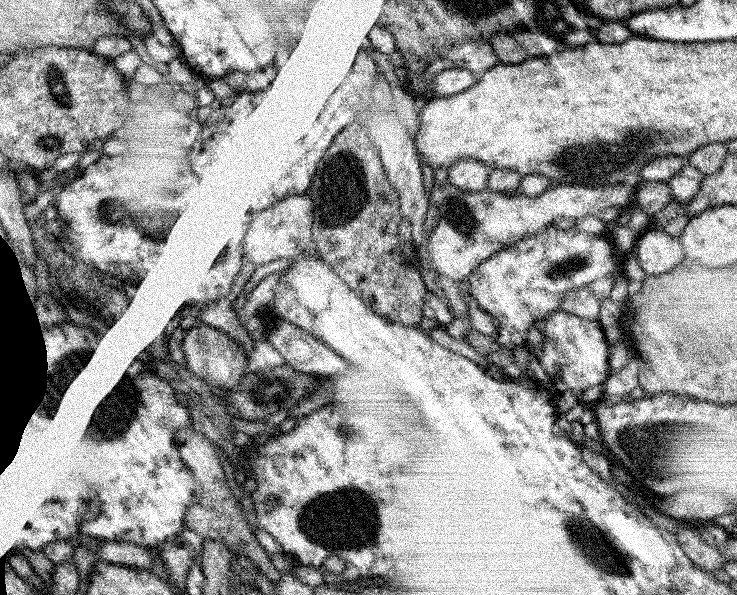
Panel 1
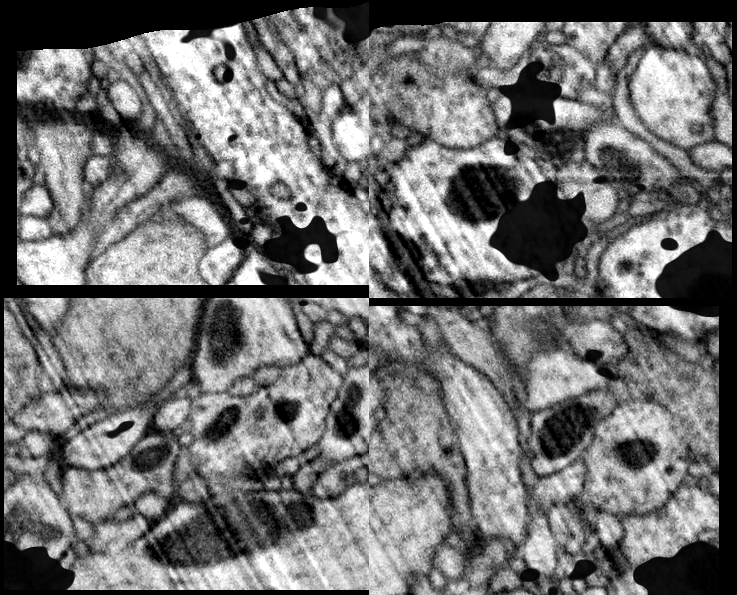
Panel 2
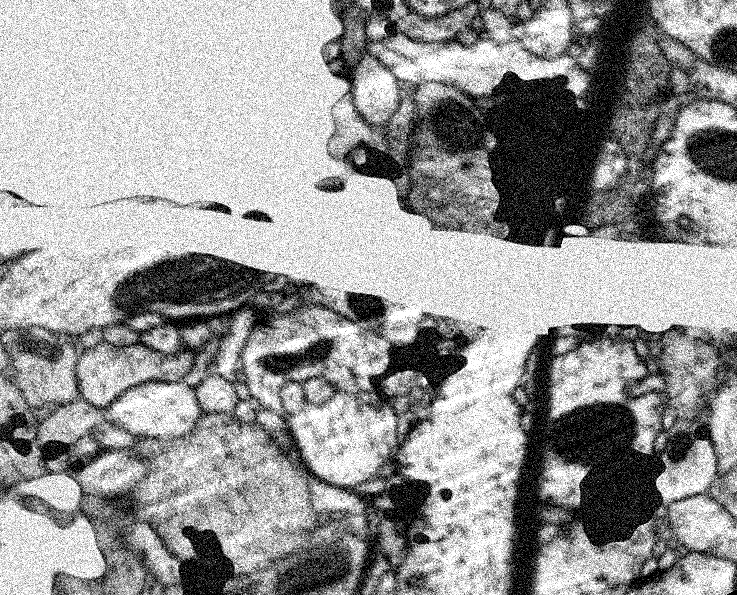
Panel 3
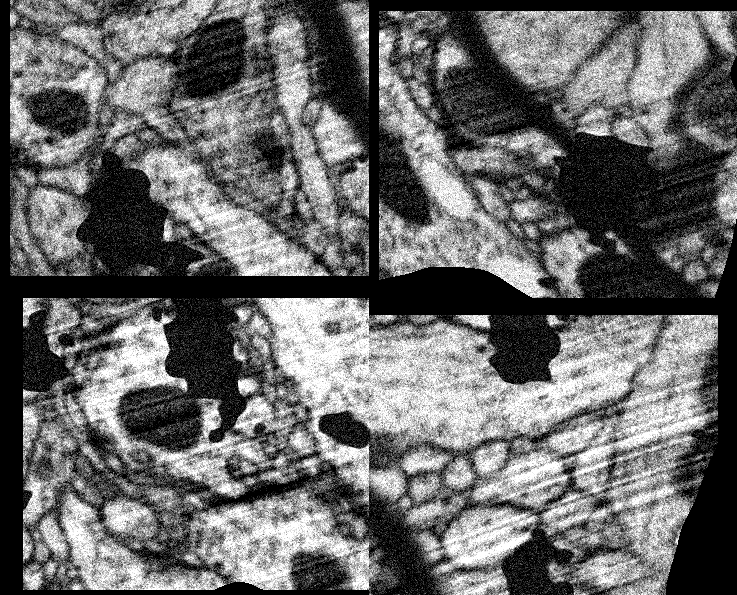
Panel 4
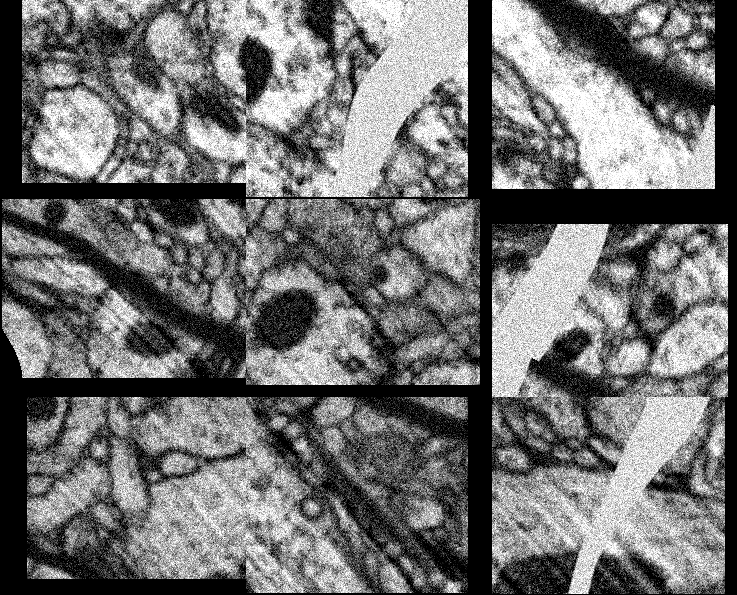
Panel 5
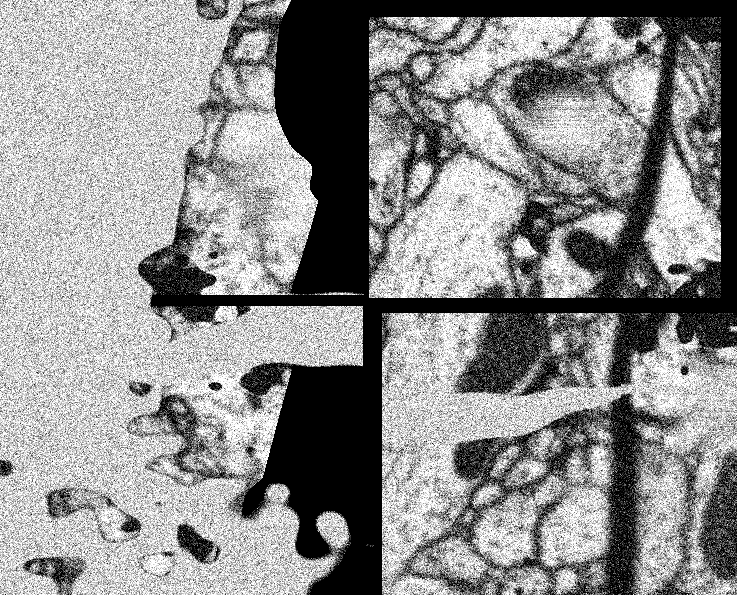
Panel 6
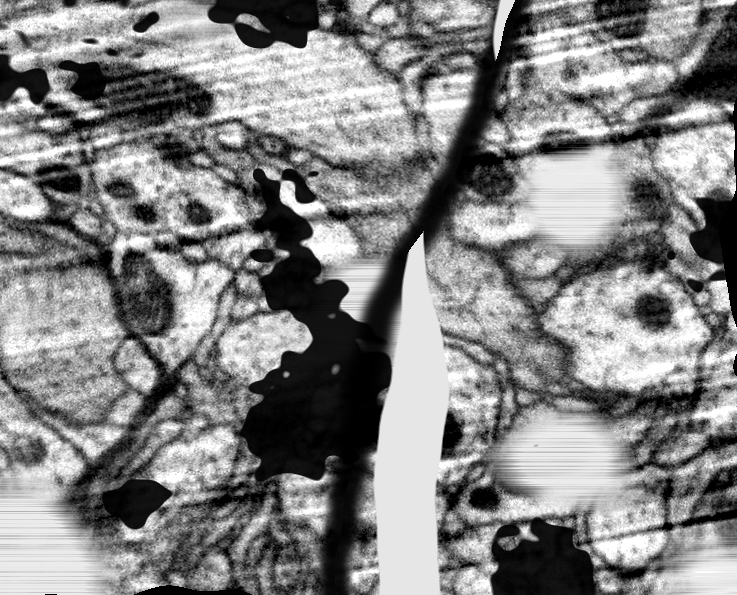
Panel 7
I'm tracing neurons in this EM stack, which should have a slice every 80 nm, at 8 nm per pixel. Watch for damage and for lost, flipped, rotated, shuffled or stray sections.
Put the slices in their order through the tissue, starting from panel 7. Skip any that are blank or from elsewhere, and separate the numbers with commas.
7, 2, 5, 3, 6, 1, 4

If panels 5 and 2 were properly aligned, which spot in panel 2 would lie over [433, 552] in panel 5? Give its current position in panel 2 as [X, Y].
[90, 135]

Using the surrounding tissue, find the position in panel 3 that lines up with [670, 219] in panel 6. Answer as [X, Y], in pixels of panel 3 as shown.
[476, 391]

